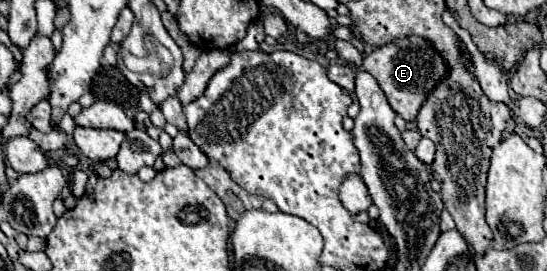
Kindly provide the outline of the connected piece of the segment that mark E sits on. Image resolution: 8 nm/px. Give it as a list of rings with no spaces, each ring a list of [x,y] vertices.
[[[413,35],[397,39],[383,47],[375,47],[369,55],[365,55],[361,69],[371,73],[377,79],[377,83],[383,89],[383,93],[387,95],[387,101],[393,107],[393,111],[411,123],[417,121],[417,113],[419,113],[421,105],[425,103],[427,95],[443,81],[443,77],[449,71],[447,61],[433,47],[433,43],[423,37],[413,37]]]

